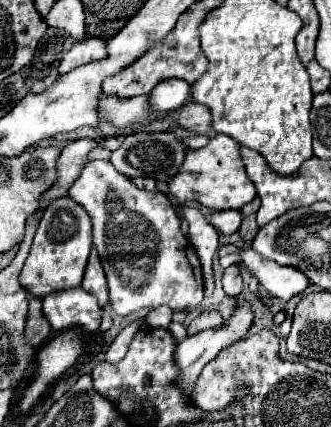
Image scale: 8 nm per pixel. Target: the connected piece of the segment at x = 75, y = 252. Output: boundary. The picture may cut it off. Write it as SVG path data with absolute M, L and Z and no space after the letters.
M57 198L45 208L45 212L39 220L39 228L37 228L31 252L21 270L19 282L25 292L29 292L37 298L45 298L59 290L77 288L83 280L89 252L91 252L89 214L77 202L73 202L69 198Z

